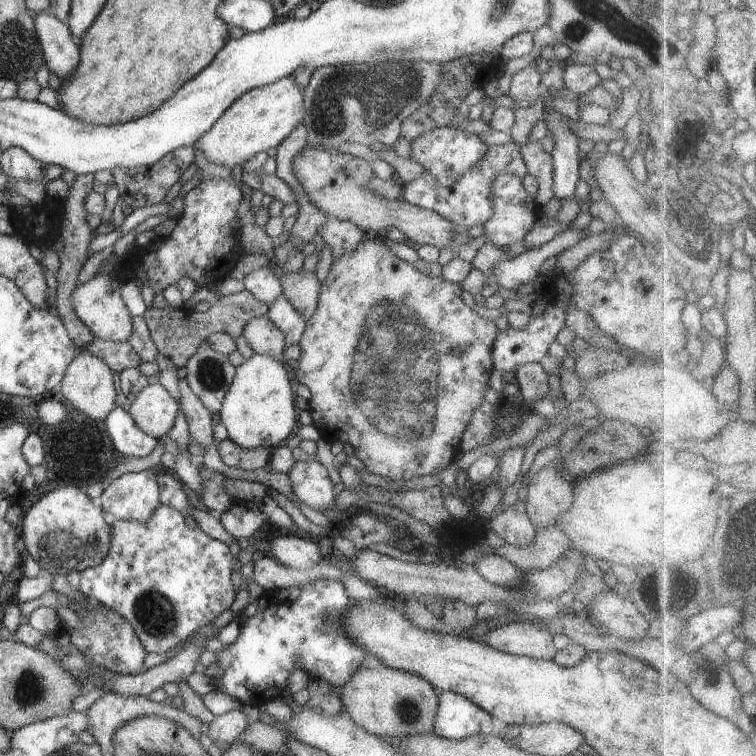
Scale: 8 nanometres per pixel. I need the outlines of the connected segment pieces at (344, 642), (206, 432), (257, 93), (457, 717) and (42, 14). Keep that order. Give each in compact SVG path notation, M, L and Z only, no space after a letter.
M318 579L297 587L286 587L269 591L265 590L254 602L247 605L239 615L242 619L242 628L238 638L232 644L226 646L221 652L216 652L218 653L218 660L220 660L218 666L223 670L220 676L215 677L218 679L218 688L216 690L237 698L243 705L251 704L253 706L261 706L270 700L279 697L282 698L287 690L290 675L295 668L302 669L309 676L310 680L317 679L328 682L334 690L343 687L352 676L352 673L356 672L356 669L362 664L362 660L364 660L364 656L366 656L367 653L367 650L362 645L359 645L354 639L349 637L347 628L345 627L345 620L349 615L348 611L352 605L353 599L346 594L344 583L332 579Z
M186 379L180 382L180 404L188 423L192 444L200 444L208 450L214 444L212 413L202 404L202 401L192 392Z
M292 75L253 88L237 98L193 146L212 164L231 169L238 164L243 166L258 152L278 147L303 121L307 104L305 94L305 88L300 89Z
M441 691L433 724L434 733L454 740L490 735L492 717L465 696L452 691Z
M46 11L33 12L33 23L44 64L50 72L67 79L80 60L78 40L66 23Z

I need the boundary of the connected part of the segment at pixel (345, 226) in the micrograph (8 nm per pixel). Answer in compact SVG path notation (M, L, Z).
M332 215L327 218L326 223L318 228L318 232L322 234L325 245L332 252L333 260L337 261L341 255L356 250L365 237L365 232L351 222L341 221Z

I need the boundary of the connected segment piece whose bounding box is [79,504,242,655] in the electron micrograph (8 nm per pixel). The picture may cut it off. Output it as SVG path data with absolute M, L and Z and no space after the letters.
M161 504L146 523L118 519L111 526L108 556L100 564L79 572L81 594L127 618L147 653L164 655L180 642L187 641L228 610L237 593L232 583L232 572L242 563L232 555L228 544L213 539L200 528L188 528L185 517L175 508Z

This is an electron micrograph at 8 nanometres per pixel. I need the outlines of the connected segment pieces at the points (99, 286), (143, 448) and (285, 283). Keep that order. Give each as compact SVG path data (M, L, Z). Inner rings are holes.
M114 272L99 274L74 289L71 294L71 304L74 307L76 316L92 331L92 334L99 339L123 343L130 340L133 333L133 316L123 301L120 294L120 282L114 277Z
M116 407L104 422L107 433L114 442L114 450L122 456L145 457L156 448L158 440L142 432L122 407Z
M278 269L276 273L282 283L283 296L308 322L318 306L321 284L316 279L316 272L307 273L301 270L289 273Z

